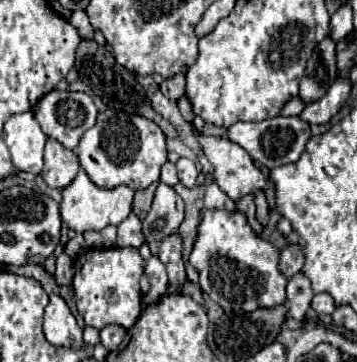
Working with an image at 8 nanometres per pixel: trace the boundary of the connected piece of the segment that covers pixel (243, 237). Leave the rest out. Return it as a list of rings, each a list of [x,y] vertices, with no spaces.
[[[204,210],[200,230],[198,230],[198,240],[196,240],[194,250],[190,254],[190,264],[200,274],[200,288],[214,302],[218,302],[224,310],[254,312],[256,308],[280,306],[286,300],[286,282],[288,280],[278,270],[278,252],[270,242],[254,236],[244,212],[226,214],[226,210]]]

